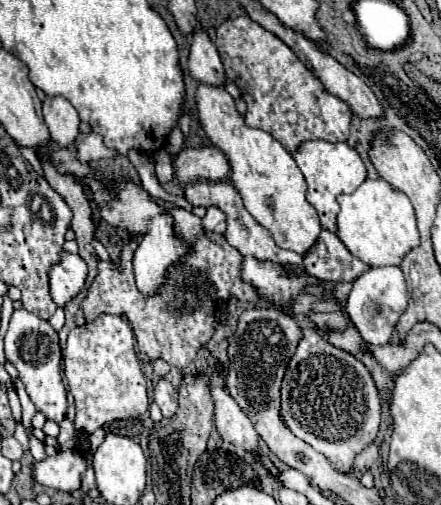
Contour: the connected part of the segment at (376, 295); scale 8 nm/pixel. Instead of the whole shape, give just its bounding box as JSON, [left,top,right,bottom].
[346,266,408,346]

